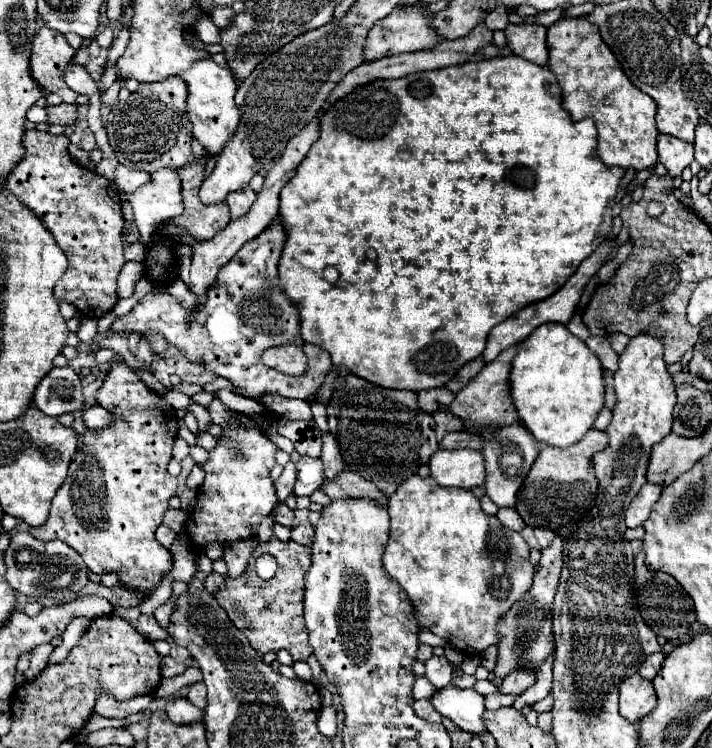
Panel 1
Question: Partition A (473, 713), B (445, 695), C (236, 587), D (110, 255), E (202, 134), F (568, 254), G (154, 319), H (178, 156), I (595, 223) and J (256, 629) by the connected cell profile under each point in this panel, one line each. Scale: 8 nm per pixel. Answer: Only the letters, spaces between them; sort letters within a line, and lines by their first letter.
A B
C J
D
E
F I
G
H

